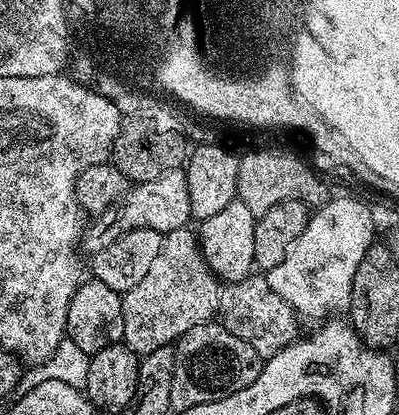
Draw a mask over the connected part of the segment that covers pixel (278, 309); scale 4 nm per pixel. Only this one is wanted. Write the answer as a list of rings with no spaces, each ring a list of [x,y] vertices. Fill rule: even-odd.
[[[252,273],[244,281],[227,283],[219,290],[218,315],[228,333],[236,333],[240,341],[248,341],[248,345],[252,345],[252,349],[256,349],[256,353],[263,357],[280,353],[285,347],[296,342],[300,335],[298,312],[258,273]]]

